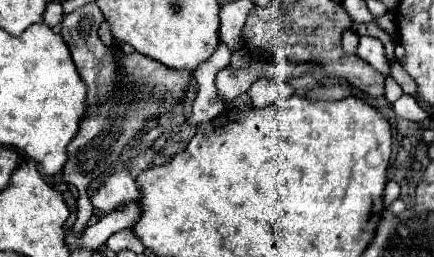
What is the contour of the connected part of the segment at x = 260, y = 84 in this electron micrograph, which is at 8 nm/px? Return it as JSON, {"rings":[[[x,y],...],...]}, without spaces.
{"rings":[[[258,80],[250,86],[248,96],[252,98],[252,106],[254,108],[264,108],[270,106],[282,98],[288,98],[294,94],[294,88],[288,86],[286,82],[280,84],[276,80]]]}

